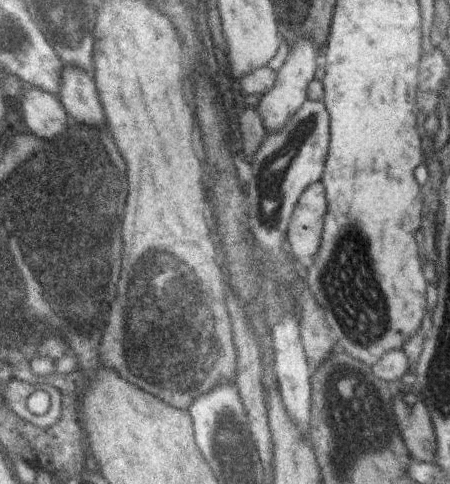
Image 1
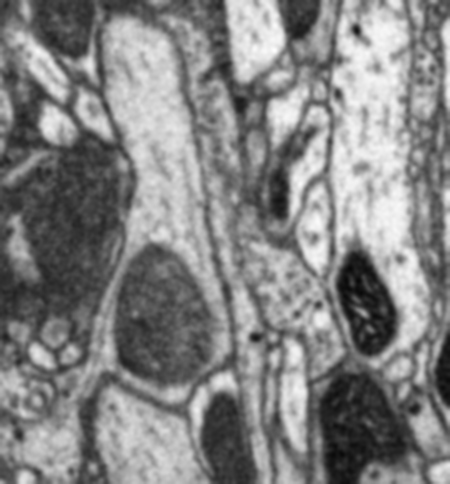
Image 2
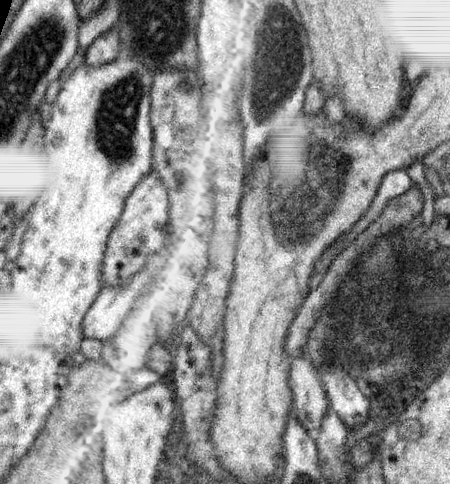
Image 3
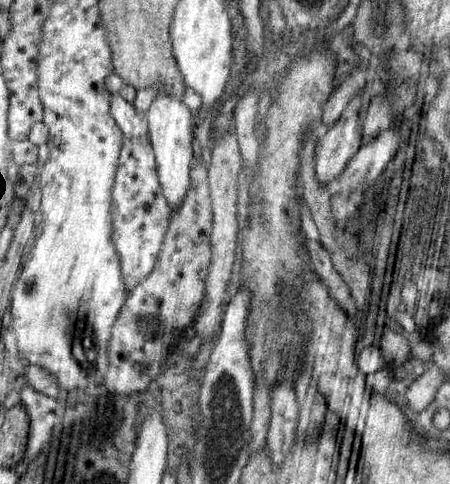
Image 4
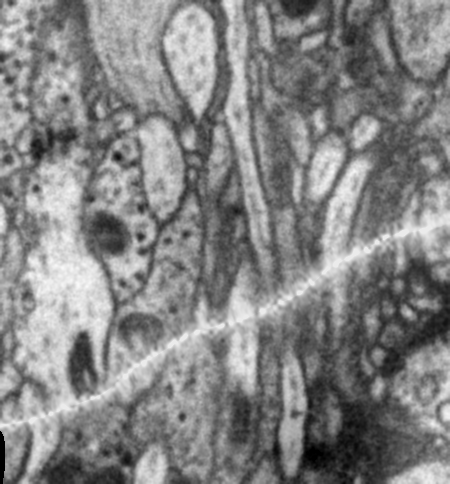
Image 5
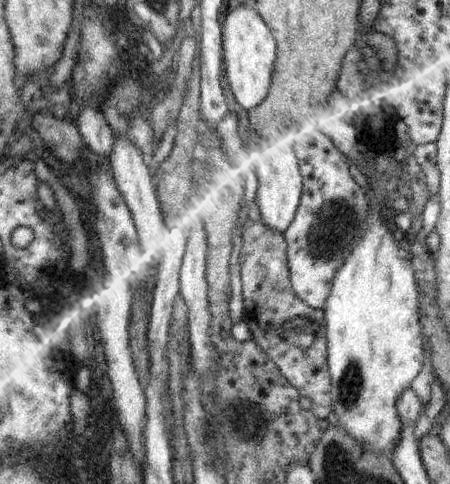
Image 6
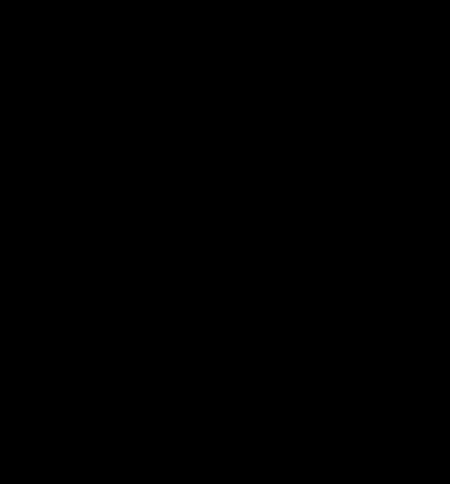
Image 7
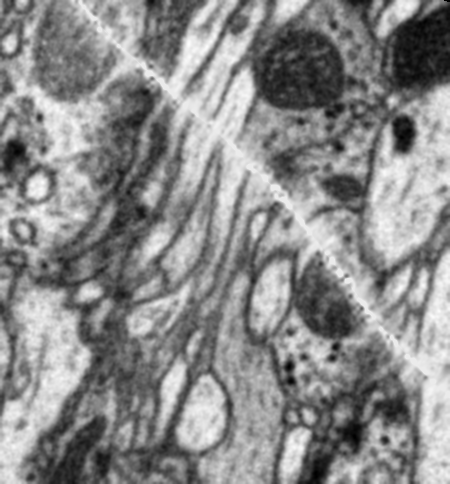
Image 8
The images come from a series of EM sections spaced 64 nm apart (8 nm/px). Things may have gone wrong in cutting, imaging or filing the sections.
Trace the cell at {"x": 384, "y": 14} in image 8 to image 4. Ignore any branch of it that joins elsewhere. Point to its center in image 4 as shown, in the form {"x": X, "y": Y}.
{"x": 150, "y": 460}

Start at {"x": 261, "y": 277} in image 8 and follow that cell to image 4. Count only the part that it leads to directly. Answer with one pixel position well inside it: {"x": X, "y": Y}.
{"x": 169, "y": 125}

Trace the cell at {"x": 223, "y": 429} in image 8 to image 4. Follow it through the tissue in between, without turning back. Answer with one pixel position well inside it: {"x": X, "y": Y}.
{"x": 200, "y": 33}

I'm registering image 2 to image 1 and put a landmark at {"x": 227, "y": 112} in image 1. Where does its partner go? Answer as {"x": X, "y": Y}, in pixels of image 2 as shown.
{"x": 231, "y": 112}

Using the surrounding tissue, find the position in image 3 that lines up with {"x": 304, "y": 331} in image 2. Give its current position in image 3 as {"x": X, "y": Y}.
{"x": 188, "y": 131}

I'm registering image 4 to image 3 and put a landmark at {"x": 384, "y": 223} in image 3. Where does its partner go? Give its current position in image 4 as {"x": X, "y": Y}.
{"x": 372, "y": 316}

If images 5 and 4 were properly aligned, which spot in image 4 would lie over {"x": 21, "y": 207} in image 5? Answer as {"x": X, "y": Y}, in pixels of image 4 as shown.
{"x": 37, "y": 201}

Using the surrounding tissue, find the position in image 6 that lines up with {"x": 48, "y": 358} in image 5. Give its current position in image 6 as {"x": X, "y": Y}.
{"x": 385, "y": 355}

